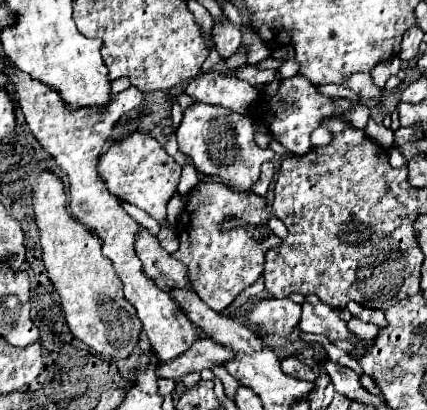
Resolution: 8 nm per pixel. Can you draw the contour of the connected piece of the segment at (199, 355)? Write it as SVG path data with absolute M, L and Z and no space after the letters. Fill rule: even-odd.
M201 337L197 339L197 343L189 347L189 351L185 351L185 355L179 355L177 359L171 359L169 363L157 359L157 377L167 377L177 381L185 373L213 367L213 363L221 365L231 357L233 357L233 351L229 351L227 347L221 347L209 337Z

